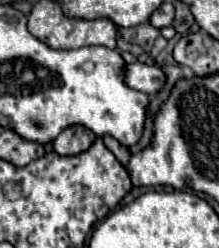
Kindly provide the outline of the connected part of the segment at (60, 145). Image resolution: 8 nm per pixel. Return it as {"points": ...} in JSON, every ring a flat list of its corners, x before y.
{"points":[[68,127,54,139,54,151,62,157,80,155,90,149,94,135,84,127]]}

